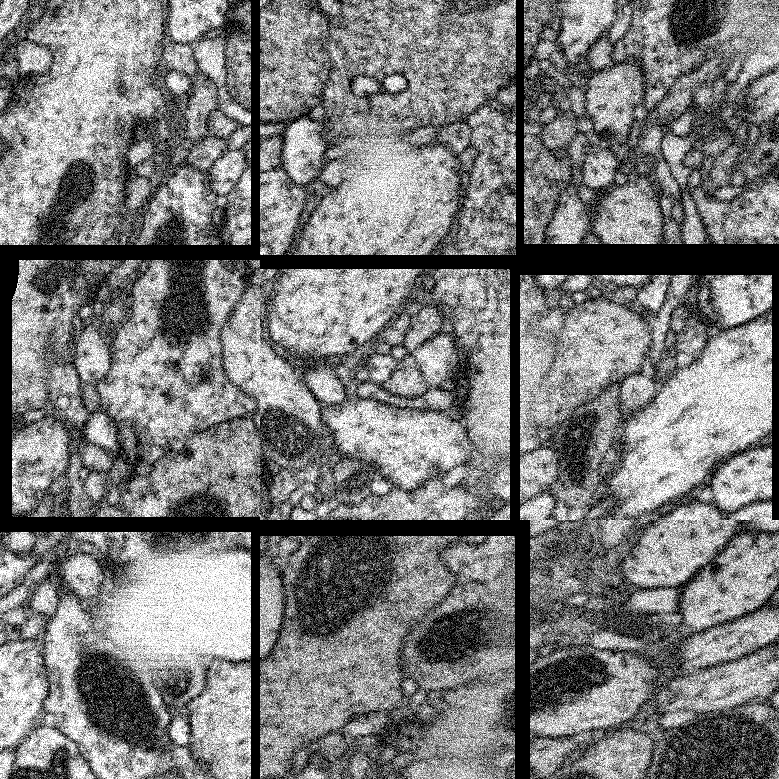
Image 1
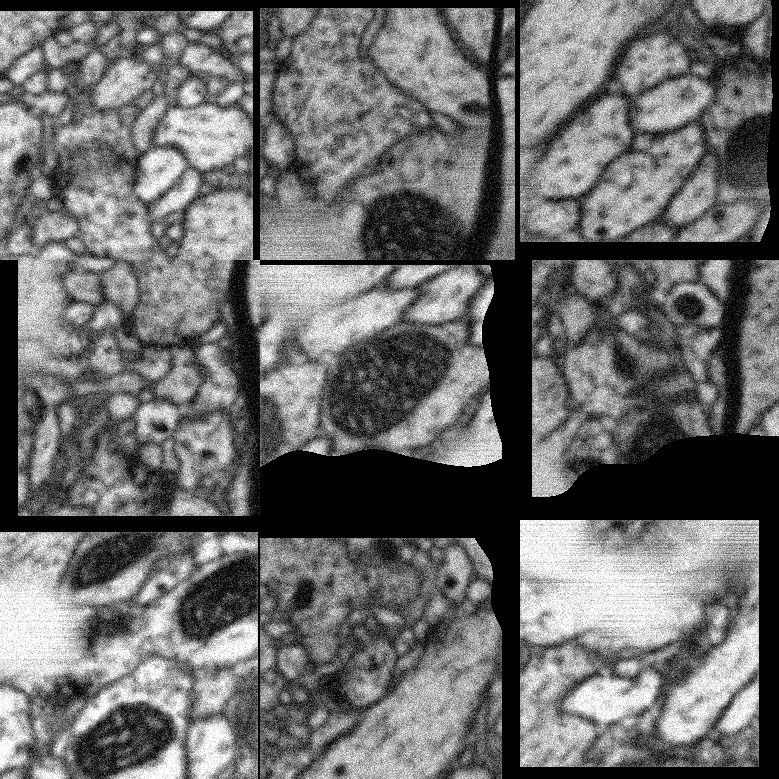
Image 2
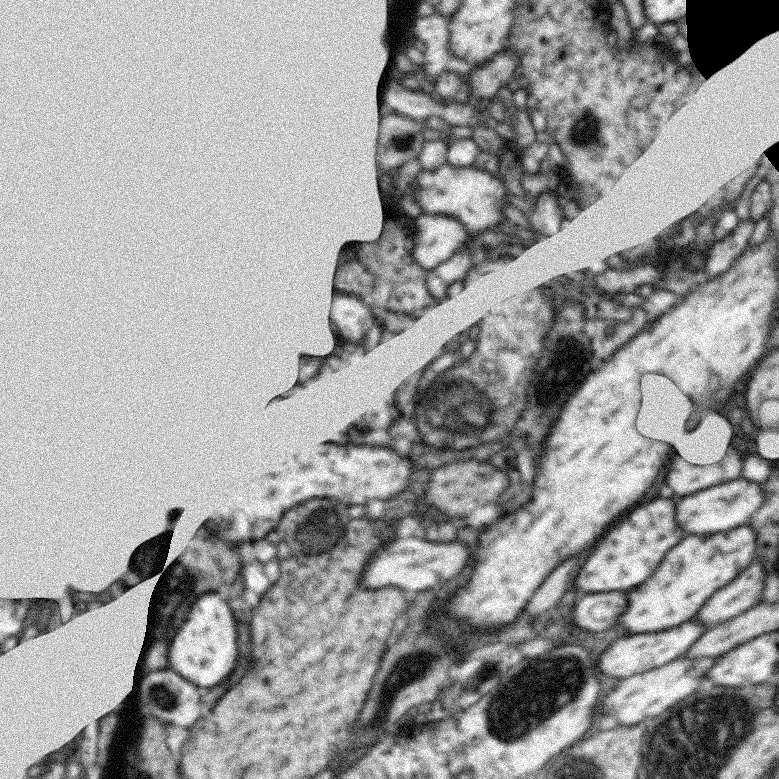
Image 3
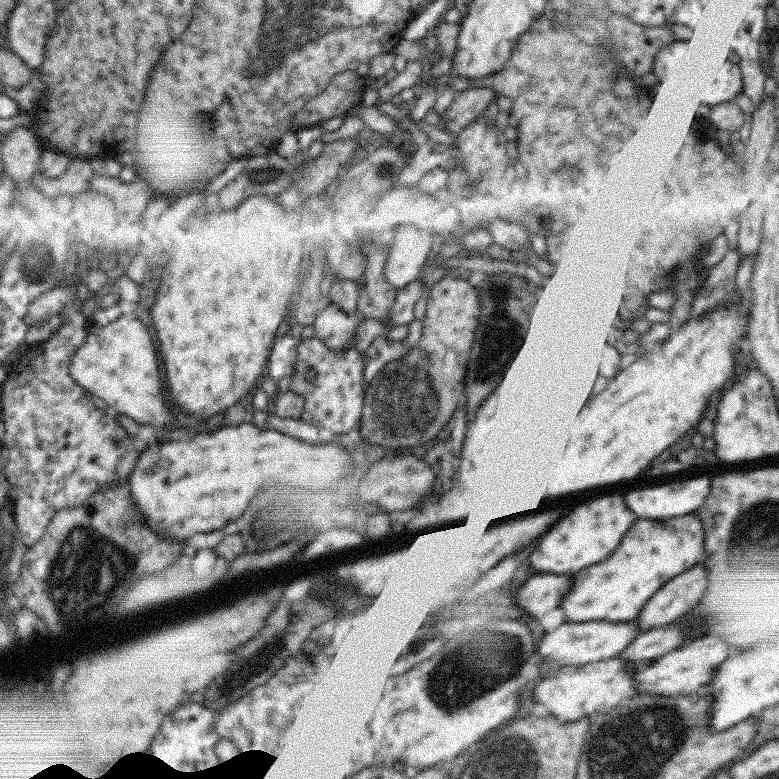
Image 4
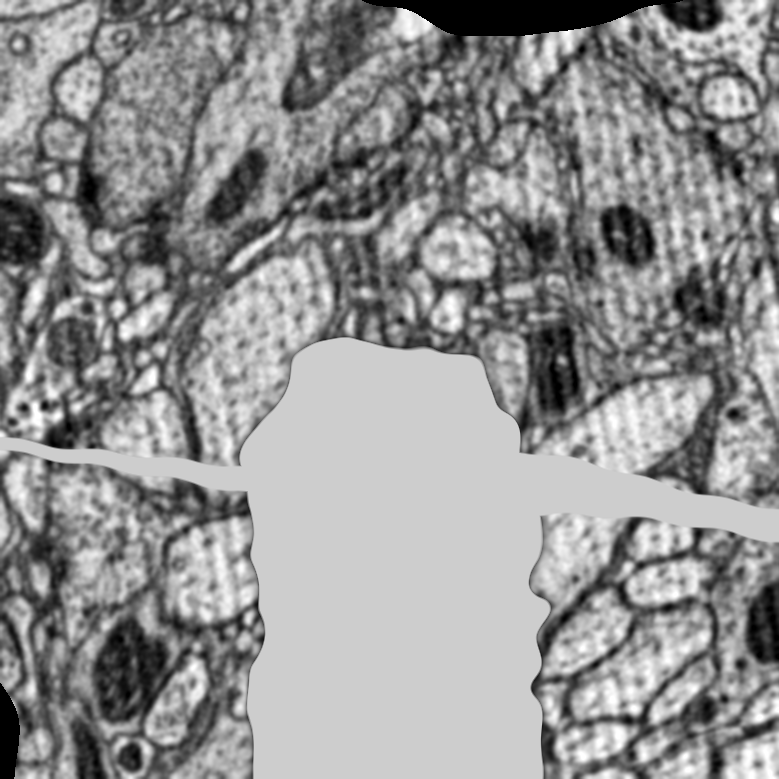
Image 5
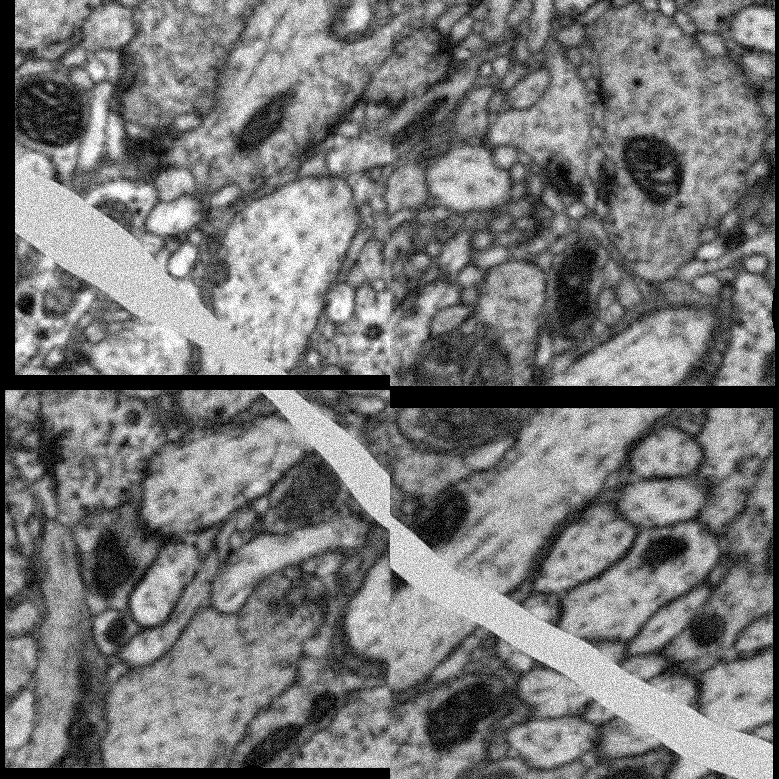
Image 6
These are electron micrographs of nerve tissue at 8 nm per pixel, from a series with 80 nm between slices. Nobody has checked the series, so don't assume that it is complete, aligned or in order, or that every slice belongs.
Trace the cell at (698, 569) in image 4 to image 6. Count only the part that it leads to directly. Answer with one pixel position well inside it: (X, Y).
(671, 620)

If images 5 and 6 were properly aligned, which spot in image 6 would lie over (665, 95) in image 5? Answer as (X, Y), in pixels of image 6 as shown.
(697, 29)

